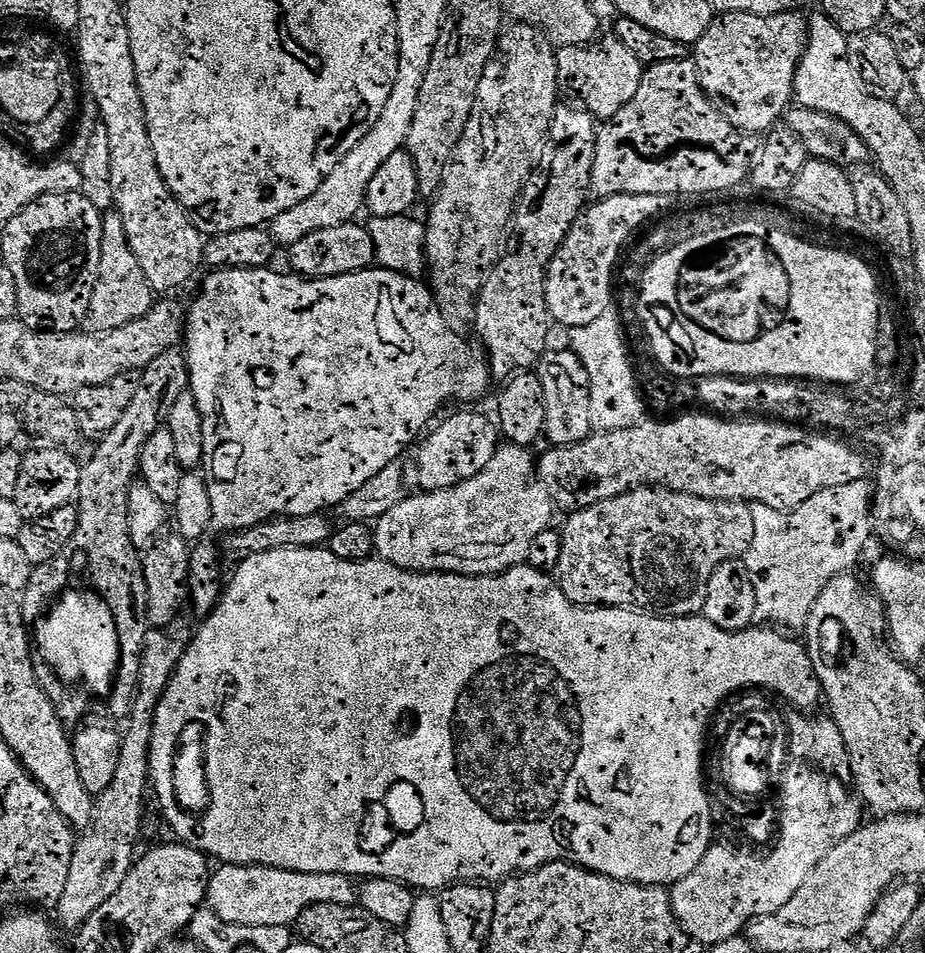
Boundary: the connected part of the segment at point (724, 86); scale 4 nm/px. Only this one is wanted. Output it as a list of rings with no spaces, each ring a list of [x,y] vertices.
[[[793,10],[791,12],[779,12],[773,16],[759,16],[758,14],[746,14],[745,12],[722,12],[713,19],[712,24],[709,25],[706,32],[702,34],[700,41],[694,46],[694,52],[696,52],[694,63],[702,90],[708,95],[708,99],[720,109],[721,115],[741,134],[748,134],[748,132],[767,133],[776,124],[774,123],[775,120],[779,116],[781,119],[782,114],[787,113],[793,103],[792,87],[794,86],[794,78],[796,77],[796,71],[800,65],[800,59],[804,53],[804,45],[806,43],[806,20],[803,15],[800,17],[798,13],[799,11]]]

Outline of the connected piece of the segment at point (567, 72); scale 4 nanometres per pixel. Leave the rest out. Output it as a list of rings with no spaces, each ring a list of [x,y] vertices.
[[[613,34],[607,36],[605,40],[597,39],[587,46],[570,44],[561,47],[556,52],[556,79],[562,85],[563,91],[565,88],[570,95],[577,96],[581,100],[577,101],[582,105],[584,111],[589,112],[592,117],[600,122],[611,120],[618,110],[630,102],[630,98],[634,98],[634,94],[638,94],[638,86],[642,82],[645,70],[645,65],[619,41],[617,36]]]

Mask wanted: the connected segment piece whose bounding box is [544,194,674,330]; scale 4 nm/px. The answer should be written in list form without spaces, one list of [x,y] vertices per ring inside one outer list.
[[[618,194],[592,203],[576,217],[544,274],[544,301],[548,316],[565,324],[568,330],[584,328],[612,308],[612,275],[615,272],[617,275],[620,251],[629,247],[628,239],[632,235],[635,237],[644,228],[643,224],[651,225],[657,218],[671,213],[674,200],[671,196],[654,194]]]

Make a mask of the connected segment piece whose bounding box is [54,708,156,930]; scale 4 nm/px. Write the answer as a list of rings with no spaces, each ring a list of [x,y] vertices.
[[[140,708],[136,712],[136,720],[126,720],[125,731],[122,732],[120,753],[118,754],[118,768],[115,771],[114,780],[100,795],[95,797],[92,806],[92,823],[86,831],[77,839],[76,849],[72,851],[70,862],[70,878],[66,878],[66,890],[62,890],[62,898],[54,906],[55,919],[60,919],[59,927],[78,930],[102,906],[102,902],[109,900],[112,895],[126,882],[126,874],[134,863],[132,856],[132,843],[140,836],[140,823],[144,820],[144,791],[150,788],[148,778],[148,747],[152,741],[152,731],[156,725],[156,713],[148,712],[148,708]]]

